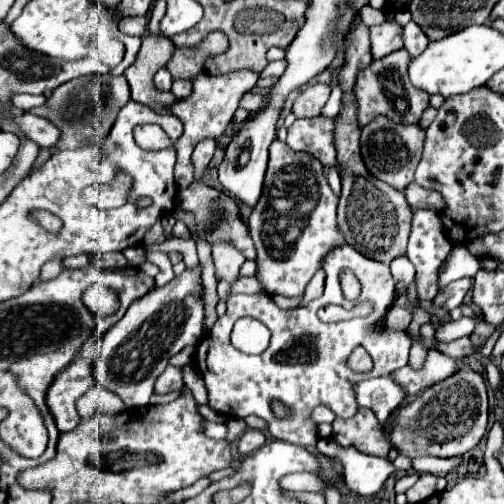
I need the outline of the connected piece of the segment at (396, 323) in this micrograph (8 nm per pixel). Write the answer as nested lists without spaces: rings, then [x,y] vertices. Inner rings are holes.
[[[392,307],[392,309],[386,311],[386,317],[384,317],[384,321],[380,321],[380,325],[384,325],[384,331],[386,331],[386,327],[388,327],[388,331],[390,331],[390,329],[408,331],[410,321],[412,321],[412,315],[410,315],[406,309],[402,309],[402,307]]]

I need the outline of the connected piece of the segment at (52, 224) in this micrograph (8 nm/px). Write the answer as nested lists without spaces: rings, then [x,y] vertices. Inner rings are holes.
[[[32,211],[30,215],[32,215],[32,219],[34,219],[40,227],[44,227],[44,229],[50,231],[50,233],[58,233],[60,227],[62,227],[62,221],[60,221],[56,215],[48,213],[48,211],[36,211],[36,213]]]

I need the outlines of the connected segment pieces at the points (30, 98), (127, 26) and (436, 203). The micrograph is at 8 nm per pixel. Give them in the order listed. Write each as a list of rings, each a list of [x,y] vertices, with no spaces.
[[[15,94],[11,101],[14,106],[24,111],[29,111],[32,107],[39,107],[46,102],[46,97],[41,95]]]
[[[128,17],[120,21],[120,31],[126,35],[136,35],[142,37],[144,35],[144,17]]]
[[[410,183],[404,189],[404,197],[412,209],[432,209],[438,213],[444,207],[444,201],[440,201],[438,193],[432,193],[432,189],[424,189],[416,183]]]

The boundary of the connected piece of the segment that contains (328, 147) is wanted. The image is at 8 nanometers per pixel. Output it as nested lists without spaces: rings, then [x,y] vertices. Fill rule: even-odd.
[[[312,117],[296,119],[288,129],[286,143],[292,151],[306,151],[314,155],[324,167],[340,167],[334,147],[334,123],[336,119]]]

